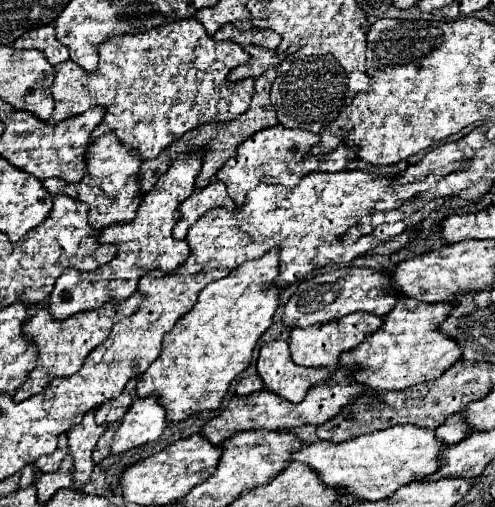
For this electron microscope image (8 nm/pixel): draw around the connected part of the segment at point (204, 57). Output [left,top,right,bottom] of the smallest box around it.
[49,18,253,160]

